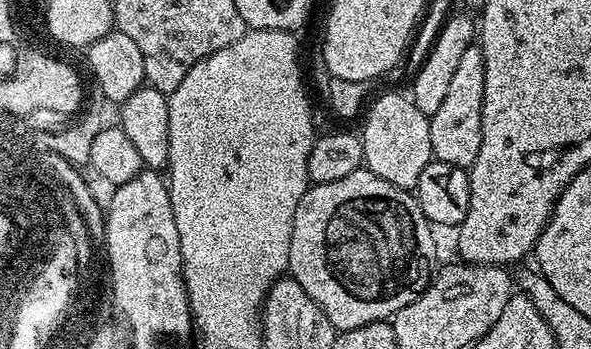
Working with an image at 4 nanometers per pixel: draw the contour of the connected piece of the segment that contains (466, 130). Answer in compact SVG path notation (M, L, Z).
M472 43L469 51L465 51L465 55L461 55L457 71L453 74L453 80L449 82L449 91L445 95L441 107L437 107L437 111L430 114L429 143L431 144L431 155L434 160L449 163L453 167L470 170L471 164L477 159L477 155L481 155L481 107L484 99L485 61L478 44Z

